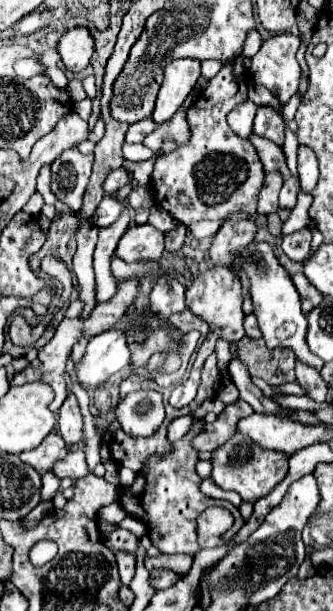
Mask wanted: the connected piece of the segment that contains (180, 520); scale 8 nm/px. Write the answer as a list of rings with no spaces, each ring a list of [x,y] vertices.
[[[197,421],[193,425],[193,429],[175,443],[173,451],[169,455],[163,457],[151,457],[151,461],[147,461],[147,465],[143,467],[143,471],[137,473],[135,483],[131,485],[131,489],[127,493],[131,493],[131,499],[121,499],[123,509],[141,519],[147,529],[149,529],[149,539],[151,543],[165,555],[171,553],[189,553],[195,555],[199,551],[197,547],[197,517],[199,513],[203,513],[207,507],[216,505],[218,502],[228,509],[233,517],[235,523],[229,531],[223,533],[223,539],[231,539],[241,527],[243,527],[243,517],[238,508],[234,507],[230,502],[218,501],[205,497],[199,491],[201,485],[201,477],[195,473],[195,465],[197,465],[197,451],[191,447],[191,439],[203,429],[203,423]]]

